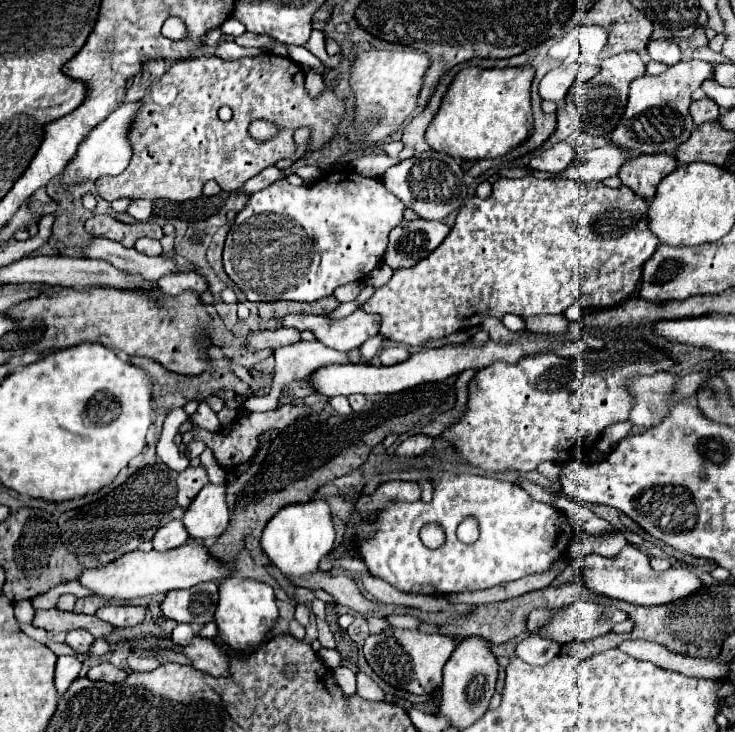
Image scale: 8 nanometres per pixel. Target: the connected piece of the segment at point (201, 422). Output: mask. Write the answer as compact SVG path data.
M199 406L199 410L193 414L191 422L209 430L209 432L219 432L219 426L221 426L217 414L211 408L205 408L205 406Z

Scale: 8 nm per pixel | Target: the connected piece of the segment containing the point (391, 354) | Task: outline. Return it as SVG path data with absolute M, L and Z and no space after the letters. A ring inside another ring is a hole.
M391 346L391 348L383 348L381 350L379 360L385 366L393 366L393 364L399 364L399 362L407 360L409 356L411 356L411 352L405 346Z

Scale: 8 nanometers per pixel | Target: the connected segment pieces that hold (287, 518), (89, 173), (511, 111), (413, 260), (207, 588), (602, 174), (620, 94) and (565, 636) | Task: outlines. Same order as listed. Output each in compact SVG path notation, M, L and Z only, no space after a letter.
M311 500L305 504L291 504L289 508L279 510L267 524L261 536L261 548L269 560L287 576L287 578L307 578L319 570L319 562L333 552L335 530L331 522L331 512L325 500Z
M133 100L133 102L123 102L115 112L111 112L97 128L93 128L87 138L79 144L79 150L75 154L75 158L69 162L69 166L65 168L65 184L77 182L77 180L97 180L103 174L119 174L127 168L133 148L129 142L129 134L133 128L133 120L137 116L141 108L141 100Z
M467 68L453 80L439 114L427 128L425 140L437 150L453 158L463 160L483 160L499 158L523 144L533 130L531 112L531 80L533 68Z
M403 220L391 234L389 246L385 250L385 264L393 270L411 268L433 250L441 246L445 236L451 228L443 222L429 222L429 220Z
M201 582L187 590L167 592L161 610L167 618L187 624L207 624L213 620L219 604L217 582Z
M603 146L595 148L591 152L585 152L575 158L571 168L567 168L561 176L573 178L579 182L587 180L605 180L619 174L619 168L633 156L635 152L623 152L615 146Z
M623 52L617 56L611 56L601 62L601 72L591 78L585 84L575 84L571 88L571 96L575 100L575 106L579 110L583 130L589 136L609 136L611 128L619 124L619 116L623 116L623 108L627 108L627 96L629 96L629 84L645 74L645 64L643 58L637 52Z
M575 602L571 606L553 612L547 624L543 624L535 634L551 638L559 644L573 640L593 640L611 632L617 622L627 618L625 612L613 606L601 606L595 602Z

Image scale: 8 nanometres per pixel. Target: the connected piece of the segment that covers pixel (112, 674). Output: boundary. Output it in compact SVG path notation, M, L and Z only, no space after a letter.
M99 664L99 666L89 668L87 678L95 680L95 682L97 680L103 680L103 682L123 682L127 678L127 674L125 674L125 670L115 668L113 664Z

